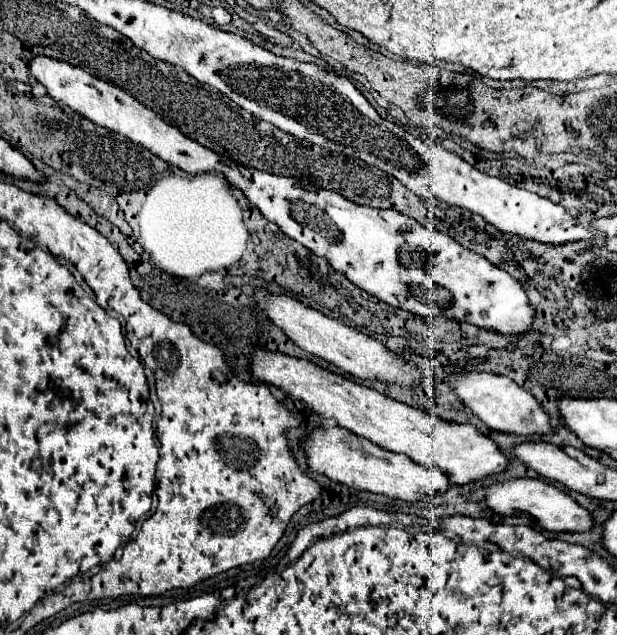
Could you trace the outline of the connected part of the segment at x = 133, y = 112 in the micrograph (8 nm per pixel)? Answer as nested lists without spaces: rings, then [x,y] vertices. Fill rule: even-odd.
[[[35,55],[29,59],[29,73],[35,77],[37,83],[41,83],[47,89],[47,95],[51,99],[63,101],[75,113],[83,115],[85,119],[93,121],[95,125],[107,127],[109,131],[115,131],[123,137],[129,137],[131,141],[149,149],[153,155],[183,169],[189,175],[201,173],[201,145],[191,141],[189,137],[183,137],[183,133],[179,133],[177,129],[167,125],[163,119],[155,117],[155,113],[151,109],[147,109],[145,105],[135,101],[123,89],[109,85],[101,79],[95,79],[87,71],[81,71],[65,61],[49,59],[45,55]]]

